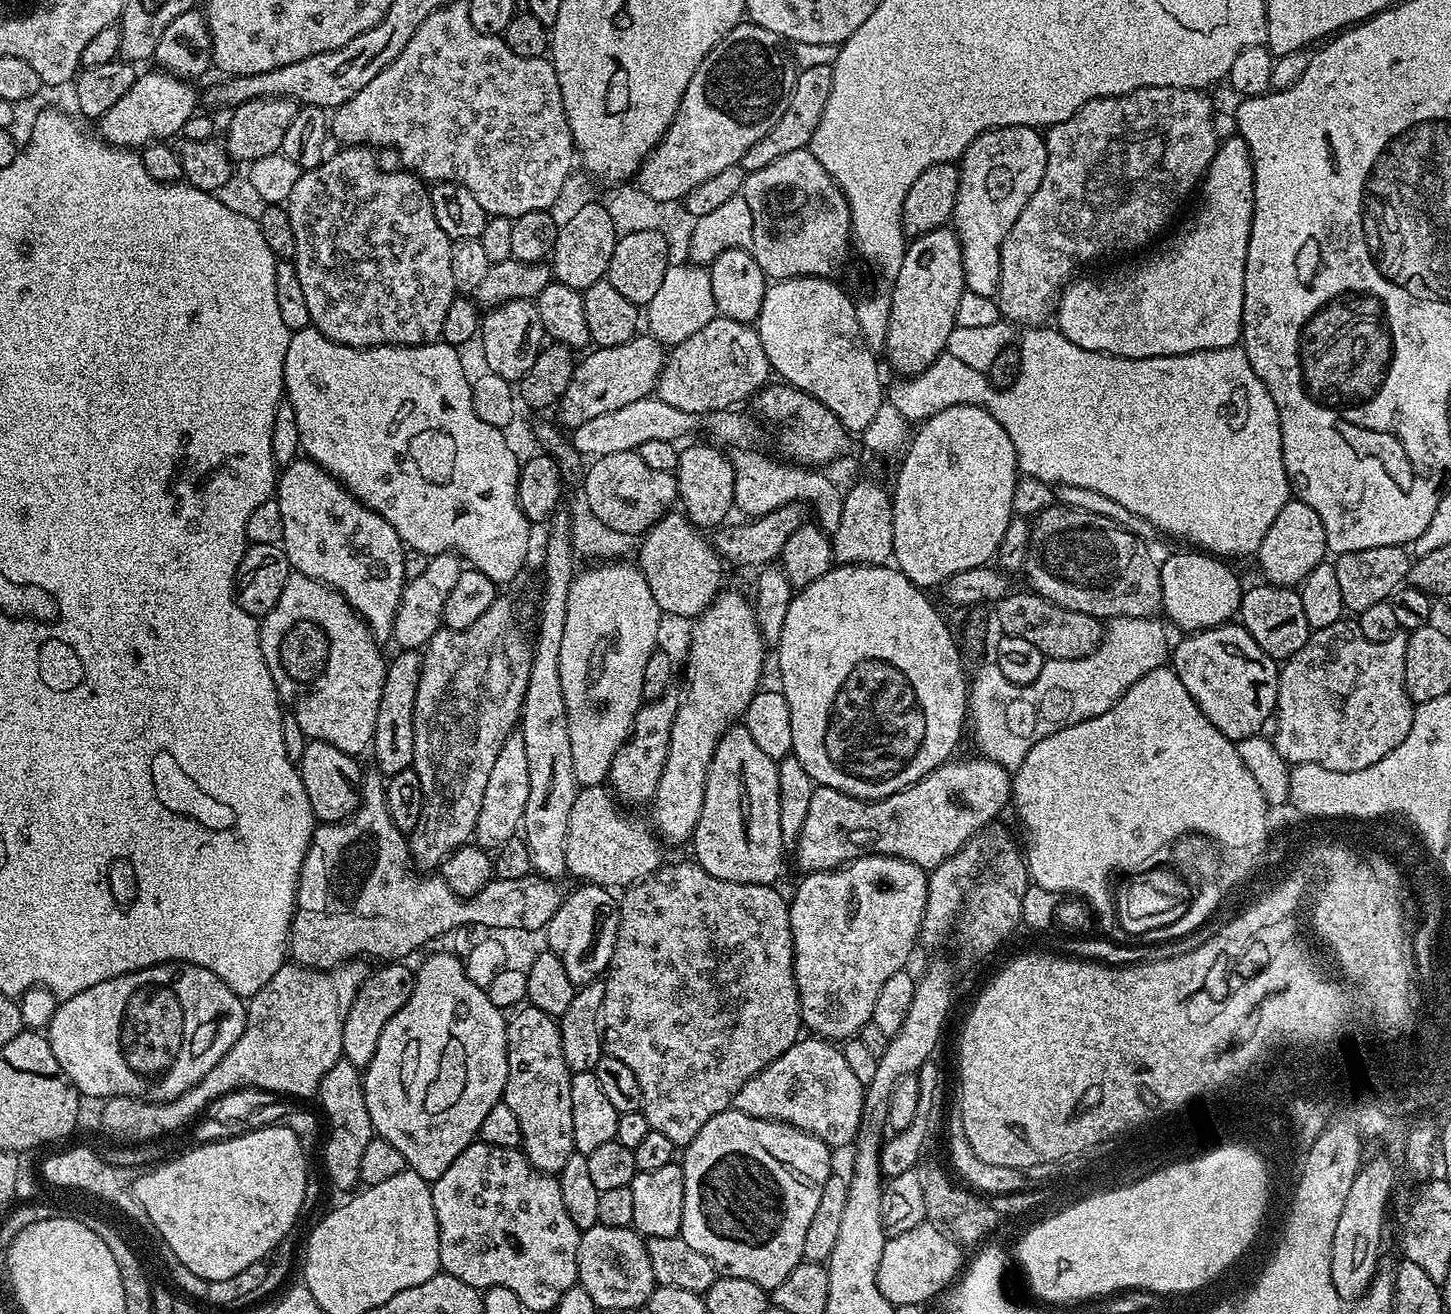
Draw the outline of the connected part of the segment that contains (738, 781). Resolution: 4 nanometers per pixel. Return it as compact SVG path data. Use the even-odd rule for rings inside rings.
M733 726L720 739L714 750L714 758L710 762L708 777L704 783L704 801L702 814L698 814L698 826L692 832L690 847L696 851L695 863L706 870L706 874L714 874L714 878L722 878L726 882L742 882L743 884L777 883L780 871L784 868L786 849L782 842L782 825L778 822L778 770L777 761L764 753L754 738L750 738L750 730L743 726Z

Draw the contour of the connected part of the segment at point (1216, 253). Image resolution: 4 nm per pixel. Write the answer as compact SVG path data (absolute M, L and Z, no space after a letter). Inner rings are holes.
M1232 134L1228 141L1217 147L1216 154L1208 167L1208 173L1202 181L1202 192L1204 188L1204 201L1192 220L1192 229L1185 236L1180 236L1176 244L1169 246L1165 252L1156 252L1153 256L1145 258L1141 264L1128 268L1125 272L1116 272L1105 280L1080 280L1076 278L1065 287L1060 294L1060 305L1054 313L1055 327L1074 346L1082 350L1094 350L1095 352L1106 352L1109 356L1121 356L1122 358L1158 358L1159 356L1181 356L1198 350L1214 350L1215 348L1230 348L1239 345L1242 340L1242 310L1244 309L1244 279L1246 278L1246 250L1250 242L1250 226L1254 218L1254 166L1252 155L1246 146L1246 142L1239 134Z

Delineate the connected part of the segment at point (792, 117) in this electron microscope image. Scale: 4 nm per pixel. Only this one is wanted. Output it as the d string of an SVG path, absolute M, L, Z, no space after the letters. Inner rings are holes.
M832 65L810 66L800 68L796 74L794 90L790 94L790 102L786 106L786 114L774 122L774 126L758 141L746 154L742 154L740 167L745 173L762 170L762 166L770 166L782 154L790 154L790 150L802 150L811 145L814 138L814 130L818 130L818 122L822 122L822 110L826 110L826 98L830 98L830 86L832 85Z

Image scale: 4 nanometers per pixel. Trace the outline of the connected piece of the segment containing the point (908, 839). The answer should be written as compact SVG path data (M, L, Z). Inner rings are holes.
M952 758L938 765L918 782L881 800L859 800L845 792L817 786L814 798L810 798L806 823L802 826L802 834L794 854L801 873L831 872L845 867L848 861L856 860L859 856L897 856L914 862L919 868L931 870L953 856L971 836L995 821L992 819L1003 810L1004 803L1009 803L1012 795L1012 776L1009 769L1003 768L998 762L983 758L956 759Z

